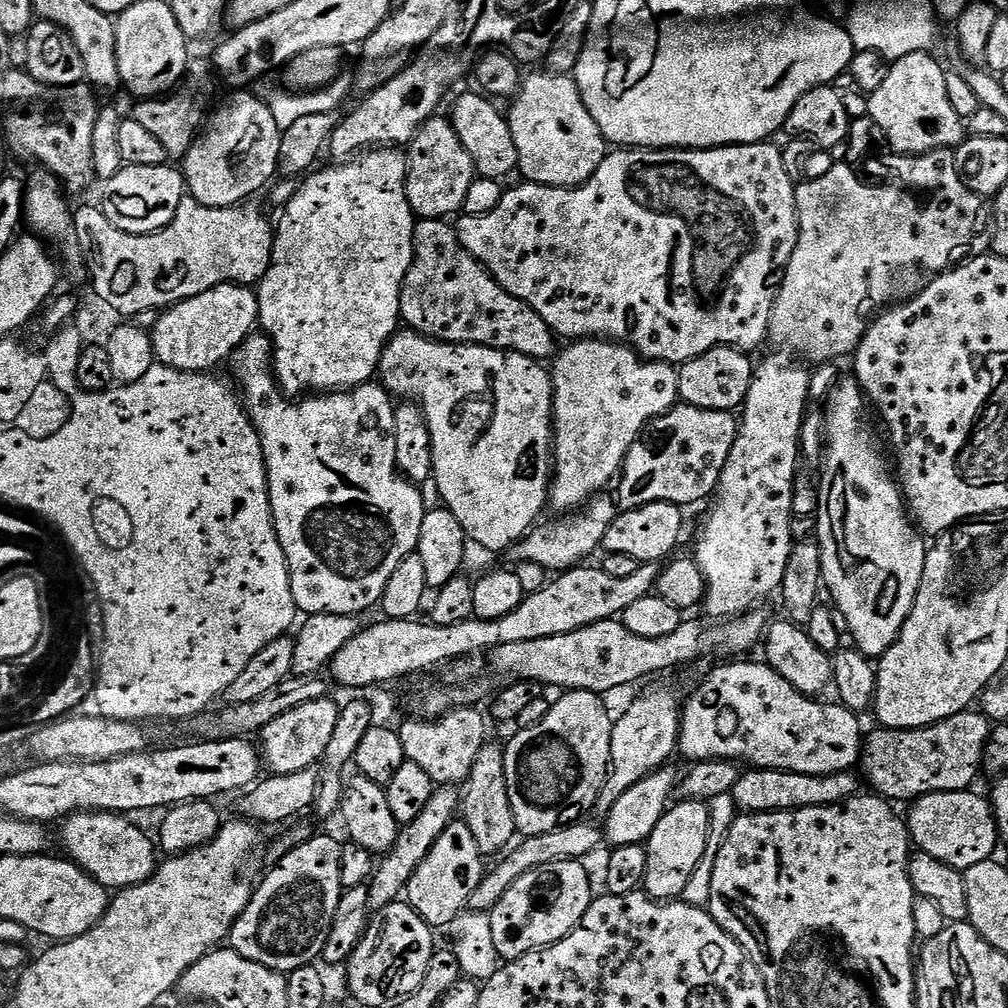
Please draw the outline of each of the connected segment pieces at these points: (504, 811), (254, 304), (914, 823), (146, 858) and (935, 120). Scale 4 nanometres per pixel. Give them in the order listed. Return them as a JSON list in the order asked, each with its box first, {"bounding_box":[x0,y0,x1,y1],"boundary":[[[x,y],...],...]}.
[{"bounding_box":[462,742,517,858],"boundary":[[[486,742],[480,748],[466,781],[466,794],[464,793],[462,798],[463,822],[470,826],[474,842],[486,858],[500,851],[503,853],[510,846],[508,844],[512,838],[517,835],[513,811],[510,810],[509,791],[506,790],[504,748],[492,743]]]},{"bounding_box":[150,284,260,373],"boundary":[[[223,284],[214,286],[214,290],[206,290],[189,300],[173,304],[160,313],[158,322],[150,331],[152,350],[155,359],[167,368],[183,372],[211,373],[220,363],[227,361],[237,346],[248,336],[253,335],[260,318],[260,302],[257,293],[243,284]]]},{"bounding_box":[906,790,998,873],"boundary":[[[976,790],[935,792],[919,796],[911,801],[909,808],[912,809],[909,810],[908,816],[906,812],[906,823],[911,843],[919,851],[930,854],[930,858],[938,858],[938,862],[946,862],[946,866],[957,868],[959,872],[964,873],[970,866],[978,866],[978,862],[986,862],[997,855],[995,853],[996,844],[998,845],[996,819],[992,813],[991,799],[987,795],[979,796]]]},{"bounding_box":[63,812,158,890],"boundary":[[[77,812],[63,821],[64,848],[67,859],[83,868],[88,875],[93,876],[103,888],[119,890],[133,888],[152,878],[152,873],[158,867],[156,860],[157,849],[154,847],[153,837],[147,836],[136,824],[131,824],[129,817],[115,812]]]},{"bounding_box":[867,52,965,156],"boundary":[[[919,52],[891,61],[886,82],[867,97],[867,115],[882,126],[887,147],[892,147],[893,153],[923,156],[935,148],[955,149],[965,139],[965,121],[960,119],[958,110],[954,110],[946,90],[949,73],[934,57],[932,52]]]}]

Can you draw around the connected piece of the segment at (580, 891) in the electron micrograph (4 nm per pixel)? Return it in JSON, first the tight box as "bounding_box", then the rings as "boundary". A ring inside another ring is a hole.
{"bounding_box":[490,860,594,961],"boundary":[[[578,860],[550,862],[538,870],[530,870],[530,874],[522,874],[522,878],[518,878],[518,882],[514,882],[514,886],[510,886],[506,894],[502,894],[502,902],[494,905],[490,913],[494,945],[497,946],[497,954],[501,961],[517,960],[526,954],[537,952],[539,948],[549,948],[578,927],[580,919],[584,917],[594,899],[592,880],[584,866]]]}

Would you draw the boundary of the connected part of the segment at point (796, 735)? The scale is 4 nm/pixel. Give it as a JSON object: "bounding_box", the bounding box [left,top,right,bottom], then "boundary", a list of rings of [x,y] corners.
{"bounding_box":[678,662,862,776],"boundary":[[[724,662],[721,668],[716,668],[696,688],[696,693],[689,700],[685,699],[682,704],[682,715],[680,718],[680,742],[678,745],[679,755],[684,755],[688,762],[699,762],[701,760],[726,760],[739,762],[753,769],[774,768],[778,772],[801,772],[802,774],[814,774],[815,776],[832,776],[835,772],[846,772],[855,769],[862,760],[862,731],[860,732],[861,717],[851,712],[839,702],[833,704],[819,704],[816,698],[809,698],[792,688],[786,678],[782,678],[767,663],[740,664],[744,662]]]}

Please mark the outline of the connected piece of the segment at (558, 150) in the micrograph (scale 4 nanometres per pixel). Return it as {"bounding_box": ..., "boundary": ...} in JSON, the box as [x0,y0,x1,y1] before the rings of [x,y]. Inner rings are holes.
{"bounding_box":[506,70,610,188],"boundary":[[[551,70],[536,72],[525,79],[520,91],[507,109],[506,119],[514,146],[518,150],[518,171],[529,184],[551,188],[578,188],[602,166],[610,151],[598,122],[590,118],[590,110],[582,102],[575,79]]]}

